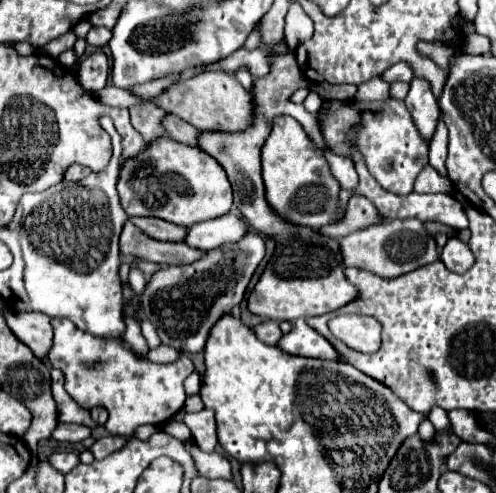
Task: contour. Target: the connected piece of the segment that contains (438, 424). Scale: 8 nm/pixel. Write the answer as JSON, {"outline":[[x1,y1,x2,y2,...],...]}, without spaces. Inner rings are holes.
{"outline":[[434,406,428,414,428,420,434,424,436,432,452,432,452,424,450,424,450,418,448,418,448,412,444,412,442,408]]}

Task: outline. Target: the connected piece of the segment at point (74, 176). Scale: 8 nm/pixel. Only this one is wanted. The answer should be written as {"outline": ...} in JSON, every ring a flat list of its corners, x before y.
{"outline":[[72,164,72,166,68,166,66,172,64,172,64,180,82,180,82,178,88,176,88,174,90,174,90,168,80,166,80,164]]}

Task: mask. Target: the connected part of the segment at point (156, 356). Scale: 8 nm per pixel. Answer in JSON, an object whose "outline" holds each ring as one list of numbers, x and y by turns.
{"outline":[[160,346,160,348,156,348,156,350,150,350,148,352,148,358,152,360,152,362,156,362,156,364,172,364,172,362,176,362,178,358,180,358,180,352,178,350,174,350,172,346]]}

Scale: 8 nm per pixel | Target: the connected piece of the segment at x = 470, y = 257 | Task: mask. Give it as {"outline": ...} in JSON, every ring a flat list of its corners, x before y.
{"outline":[[450,238,446,242,446,246,442,248,442,254,440,254,442,262,446,264,448,270,456,272,456,274,464,274,468,272,468,268,472,266,472,262,476,260,474,258,474,252,470,250,470,246,458,238]]}

